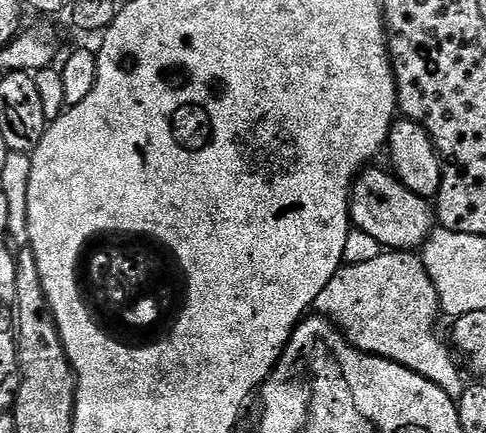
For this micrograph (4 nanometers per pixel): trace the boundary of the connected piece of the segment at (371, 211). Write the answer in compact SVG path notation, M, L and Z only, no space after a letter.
M366 167L357 174L349 198L349 220L357 225L373 241L389 251L417 251L425 244L435 228L435 209L426 198L412 193L402 181L398 181L392 172Z

